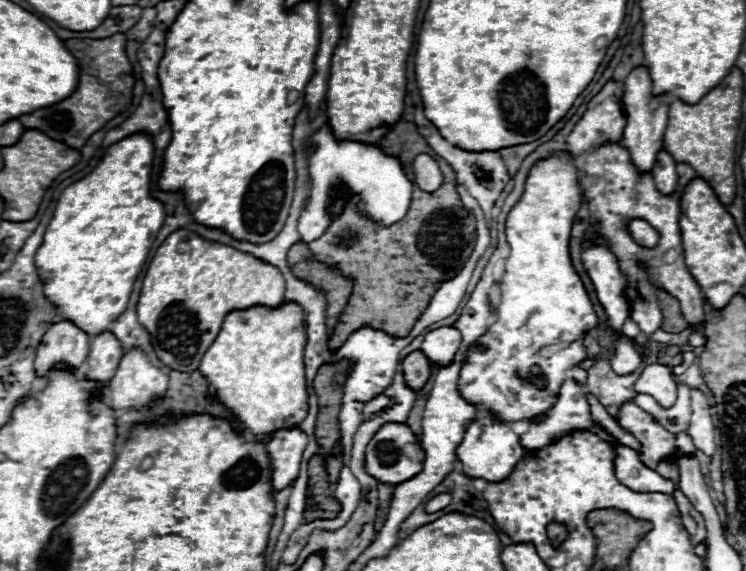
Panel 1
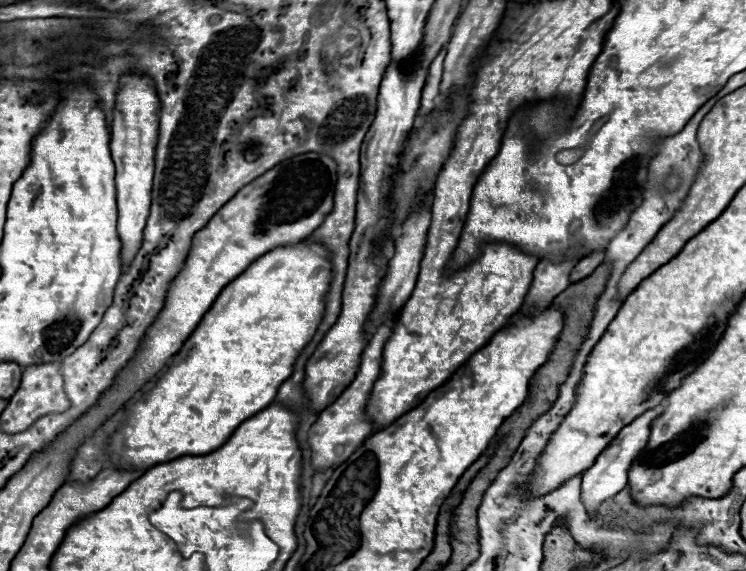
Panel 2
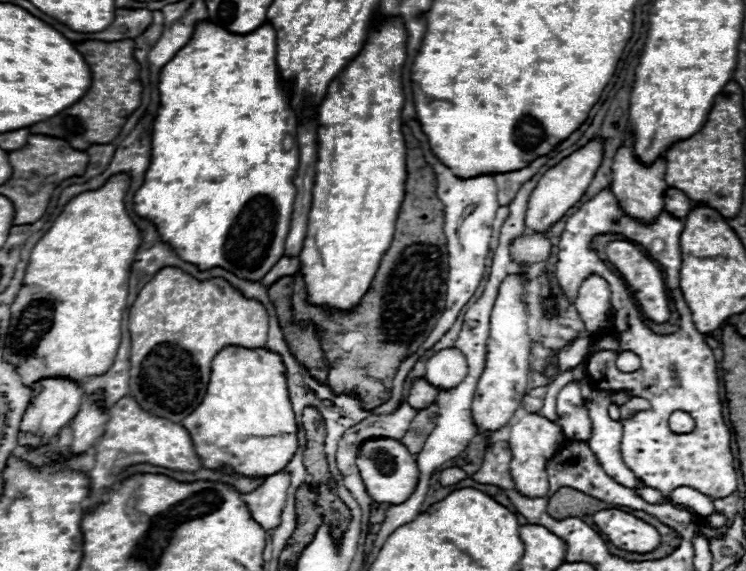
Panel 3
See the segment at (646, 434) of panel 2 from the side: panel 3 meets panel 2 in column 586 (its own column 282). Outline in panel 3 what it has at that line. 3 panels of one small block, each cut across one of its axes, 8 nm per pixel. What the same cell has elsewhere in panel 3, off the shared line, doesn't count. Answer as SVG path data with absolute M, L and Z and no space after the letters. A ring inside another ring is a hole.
M284 470L276 472L274 476L262 478L262 484L256 490L244 494L244 502L248 504L252 518L264 530L272 530L280 524L280 514L286 504L288 486L290 486L290 474Z

